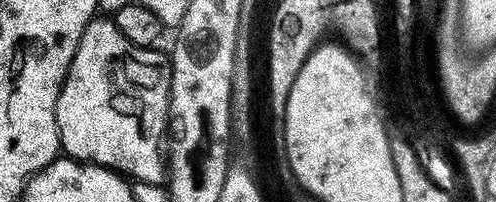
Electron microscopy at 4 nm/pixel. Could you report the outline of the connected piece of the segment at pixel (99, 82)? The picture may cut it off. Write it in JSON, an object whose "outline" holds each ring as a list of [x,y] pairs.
{"outline":[[[92,18],[85,26],[67,75],[63,77],[63,87],[59,89],[55,117],[62,151],[70,159],[100,164],[103,168],[126,174],[132,181],[162,185],[165,156],[158,140],[164,139],[171,107],[171,62],[168,53],[158,52],[160,49],[155,46],[136,48],[127,41],[125,34],[121,34],[121,30],[117,30],[114,19],[99,19]]]}

